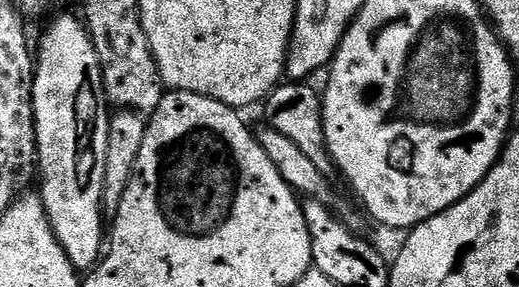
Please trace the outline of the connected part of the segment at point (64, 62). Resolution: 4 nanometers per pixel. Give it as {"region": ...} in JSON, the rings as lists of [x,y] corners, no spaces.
{"region":[[[72,16],[58,17],[45,30],[44,37],[40,40],[40,49],[35,49],[32,123],[36,129],[36,164],[40,168],[41,184],[38,195],[44,204],[45,216],[68,261],[78,270],[91,270],[101,259],[102,245],[106,240],[106,220],[104,224],[100,195],[110,112],[102,99],[104,79],[100,73],[98,54],[88,37],[87,27],[77,17],[76,20]]]}

